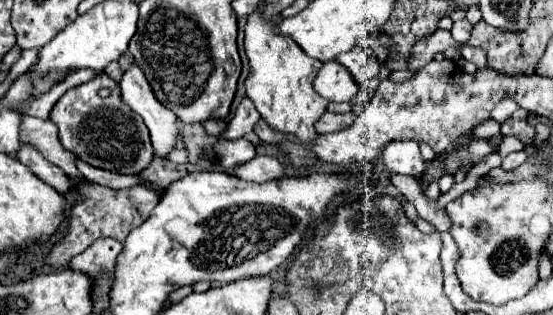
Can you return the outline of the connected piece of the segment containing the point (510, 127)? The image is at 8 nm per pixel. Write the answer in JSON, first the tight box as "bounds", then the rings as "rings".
{"bounds":[502,111,536,147],"rings":[[[516,111],[504,125],[502,135],[512,135],[524,143],[524,147],[532,147],[536,143],[536,129],[528,121],[528,111]]]}

